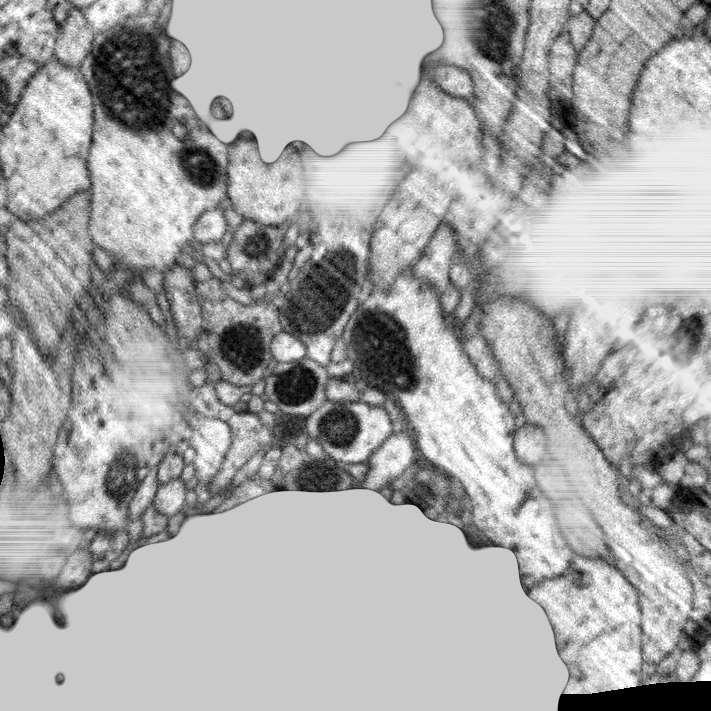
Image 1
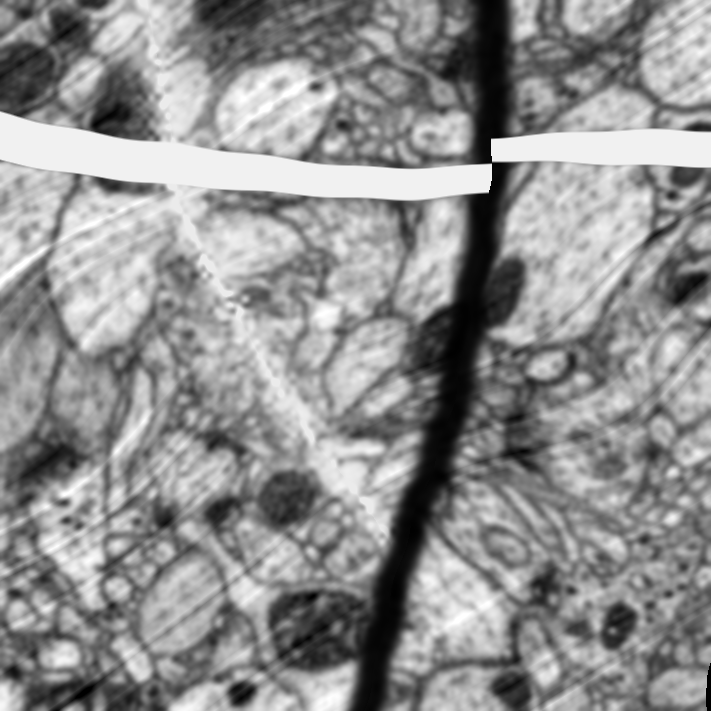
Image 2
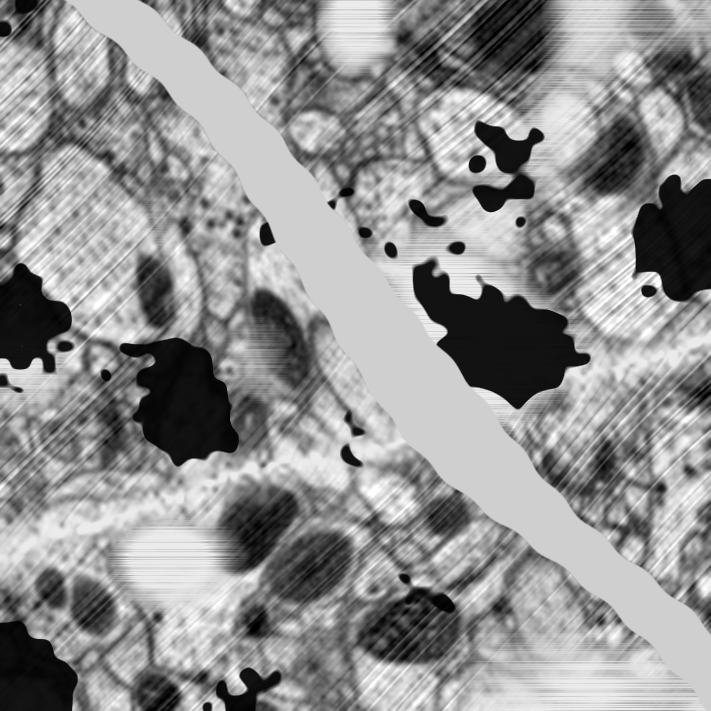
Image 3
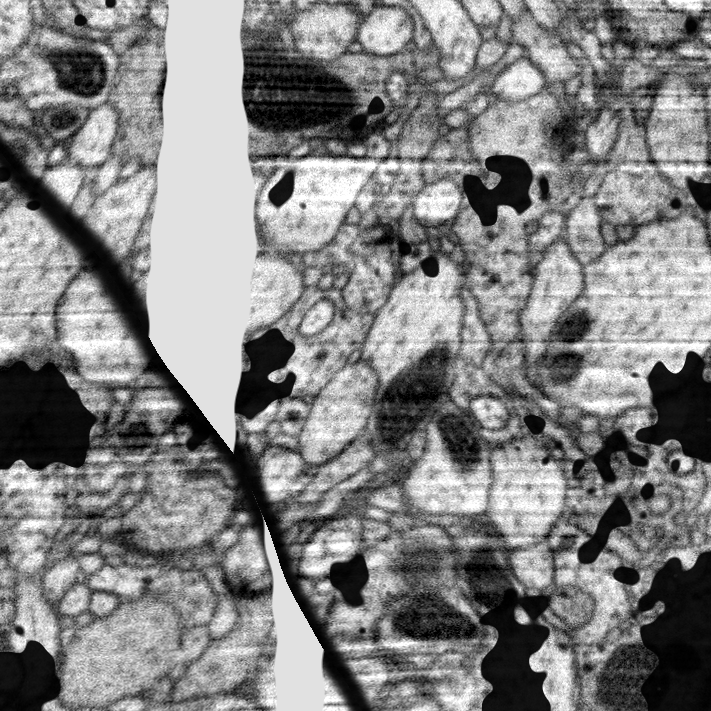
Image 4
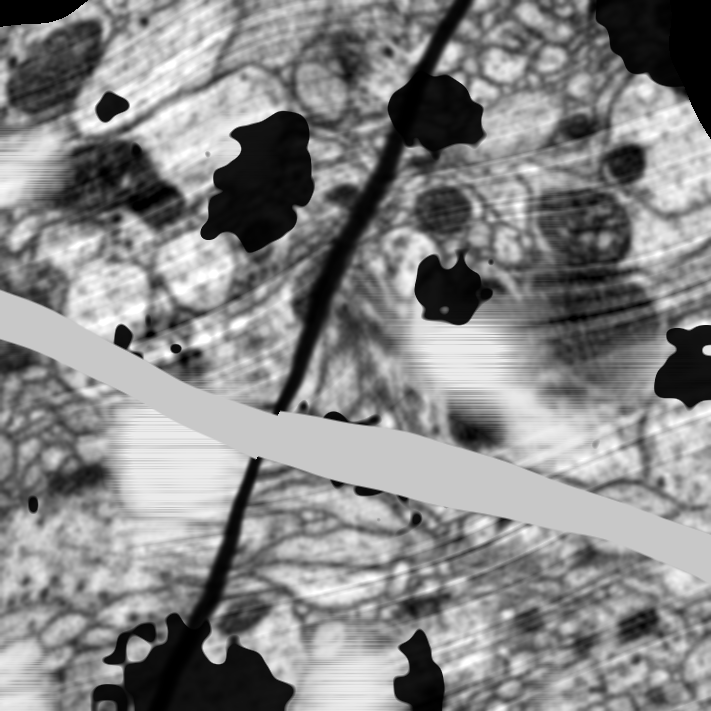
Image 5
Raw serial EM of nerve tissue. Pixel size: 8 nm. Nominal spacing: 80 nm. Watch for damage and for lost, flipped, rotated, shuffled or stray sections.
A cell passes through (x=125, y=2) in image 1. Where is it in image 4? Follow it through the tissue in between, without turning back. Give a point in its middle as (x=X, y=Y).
(x=93, y=145)

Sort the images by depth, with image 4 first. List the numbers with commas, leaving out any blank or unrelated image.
4, 3, 2, 5, 1

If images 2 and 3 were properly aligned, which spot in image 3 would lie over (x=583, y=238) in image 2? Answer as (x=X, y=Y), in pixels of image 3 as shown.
(x=78, y=246)

